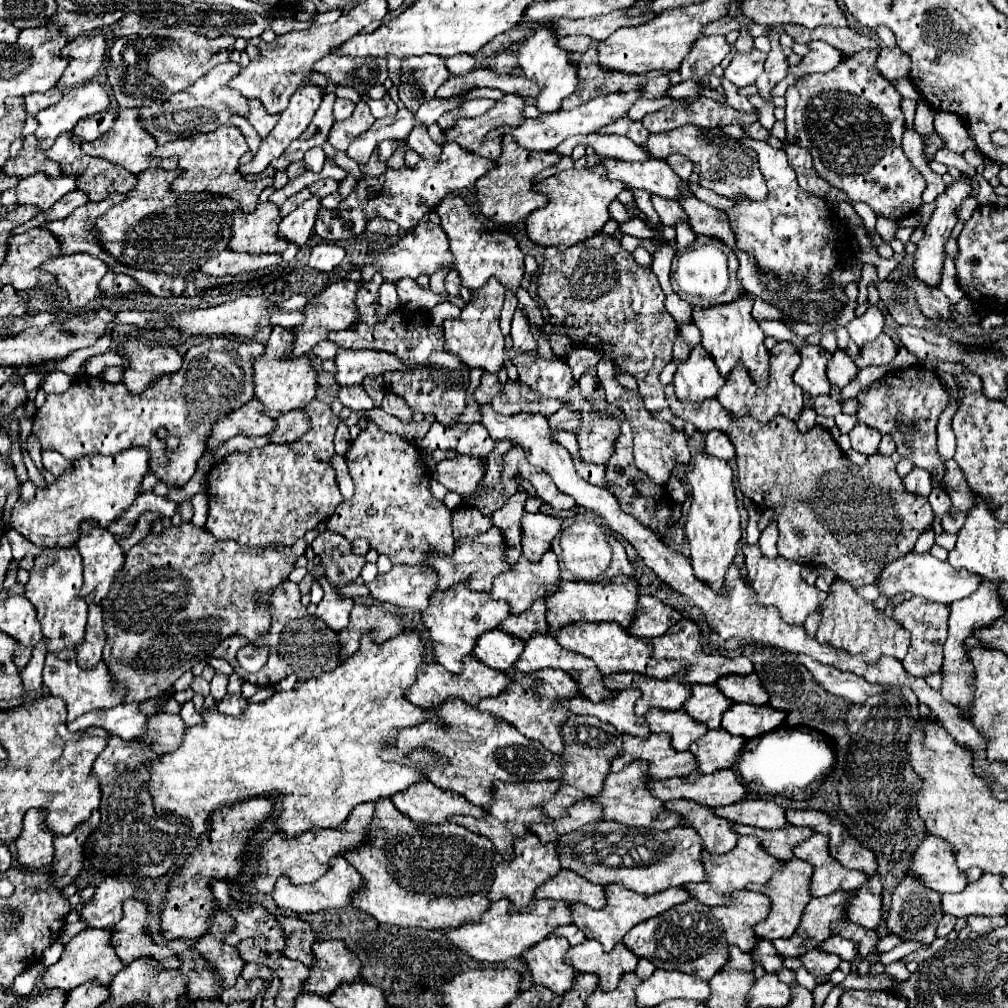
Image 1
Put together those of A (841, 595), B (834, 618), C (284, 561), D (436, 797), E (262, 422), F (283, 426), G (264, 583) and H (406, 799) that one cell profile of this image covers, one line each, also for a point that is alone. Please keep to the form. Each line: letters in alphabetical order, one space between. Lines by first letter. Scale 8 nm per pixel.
A B
C G
D H
E
F

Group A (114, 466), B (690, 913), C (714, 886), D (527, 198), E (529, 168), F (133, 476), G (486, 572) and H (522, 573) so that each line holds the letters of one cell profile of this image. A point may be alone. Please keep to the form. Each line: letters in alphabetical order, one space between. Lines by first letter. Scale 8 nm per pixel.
A F
B
C
D E
G
H

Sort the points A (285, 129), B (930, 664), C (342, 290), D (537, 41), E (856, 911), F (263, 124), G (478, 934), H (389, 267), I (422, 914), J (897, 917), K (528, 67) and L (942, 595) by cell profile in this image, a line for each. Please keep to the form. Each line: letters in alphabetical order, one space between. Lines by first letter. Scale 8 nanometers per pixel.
A
B
C
D K
E
F
G
H
I
J
L

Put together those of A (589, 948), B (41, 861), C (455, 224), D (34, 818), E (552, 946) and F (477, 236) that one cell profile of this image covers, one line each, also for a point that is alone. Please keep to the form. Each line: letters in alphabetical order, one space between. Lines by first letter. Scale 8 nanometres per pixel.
A
B D
C F
E

